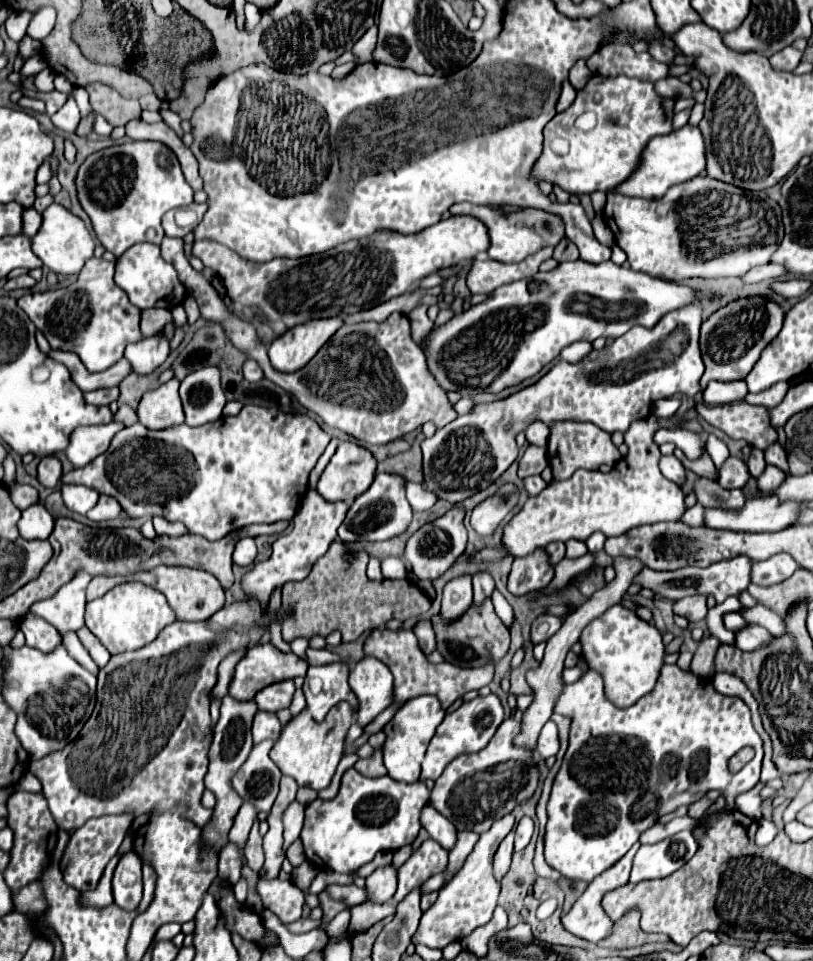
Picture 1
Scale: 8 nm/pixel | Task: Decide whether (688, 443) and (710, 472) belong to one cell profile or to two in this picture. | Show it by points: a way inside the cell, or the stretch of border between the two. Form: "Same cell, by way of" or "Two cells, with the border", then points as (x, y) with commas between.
Two cells, with the border (676, 449), (682, 450), (682, 452), (684, 452), (684, 454), (688, 457), (688, 460), (697, 460), (698, 458), (701, 458), (706, 452)

